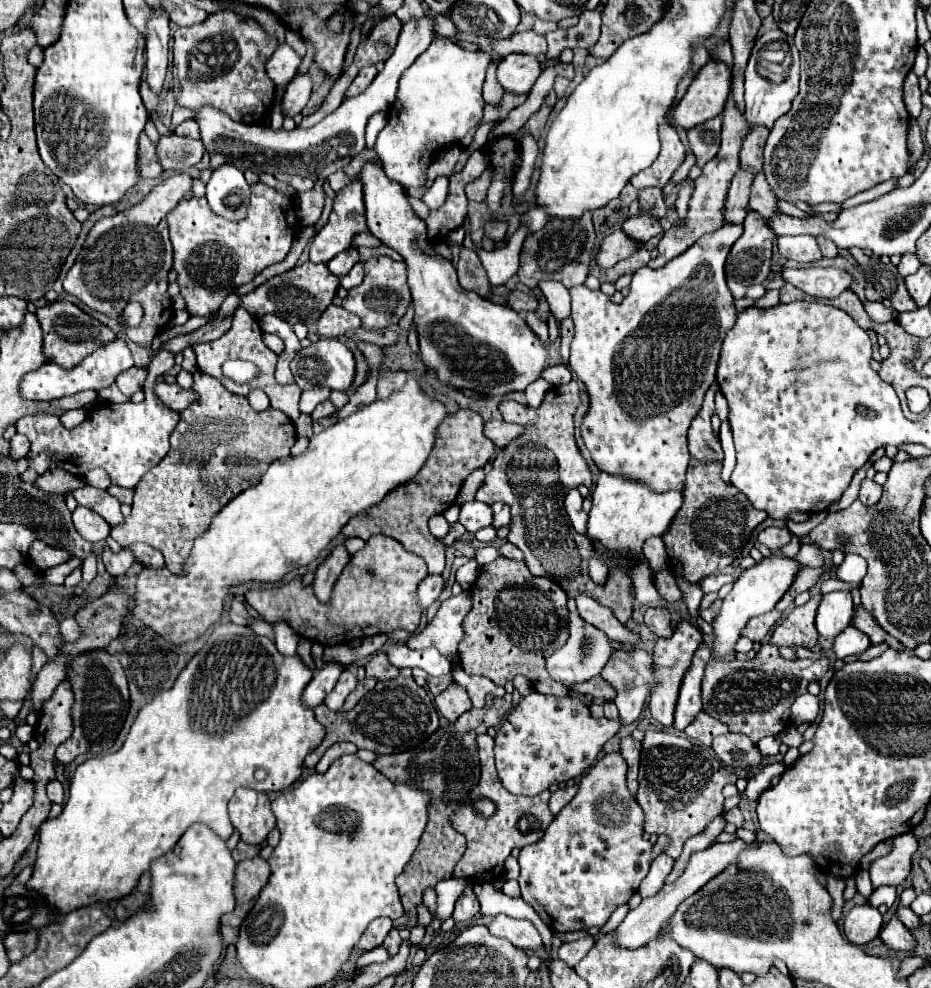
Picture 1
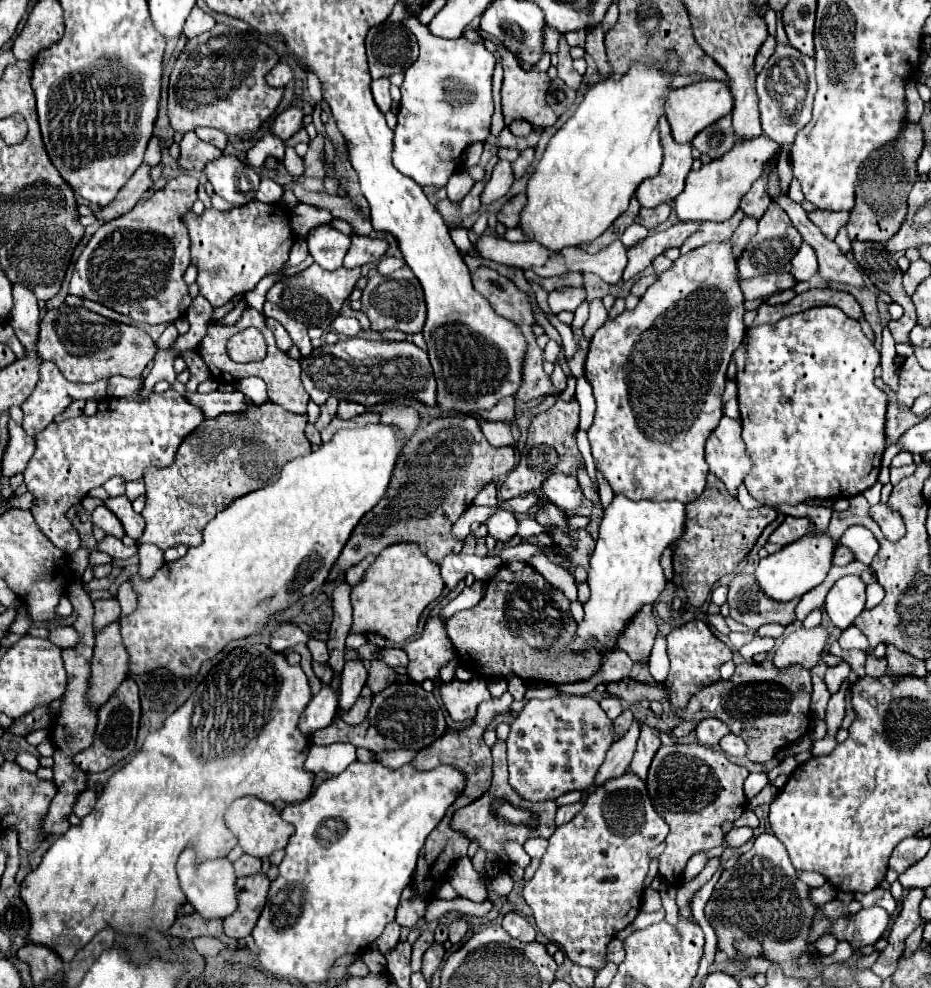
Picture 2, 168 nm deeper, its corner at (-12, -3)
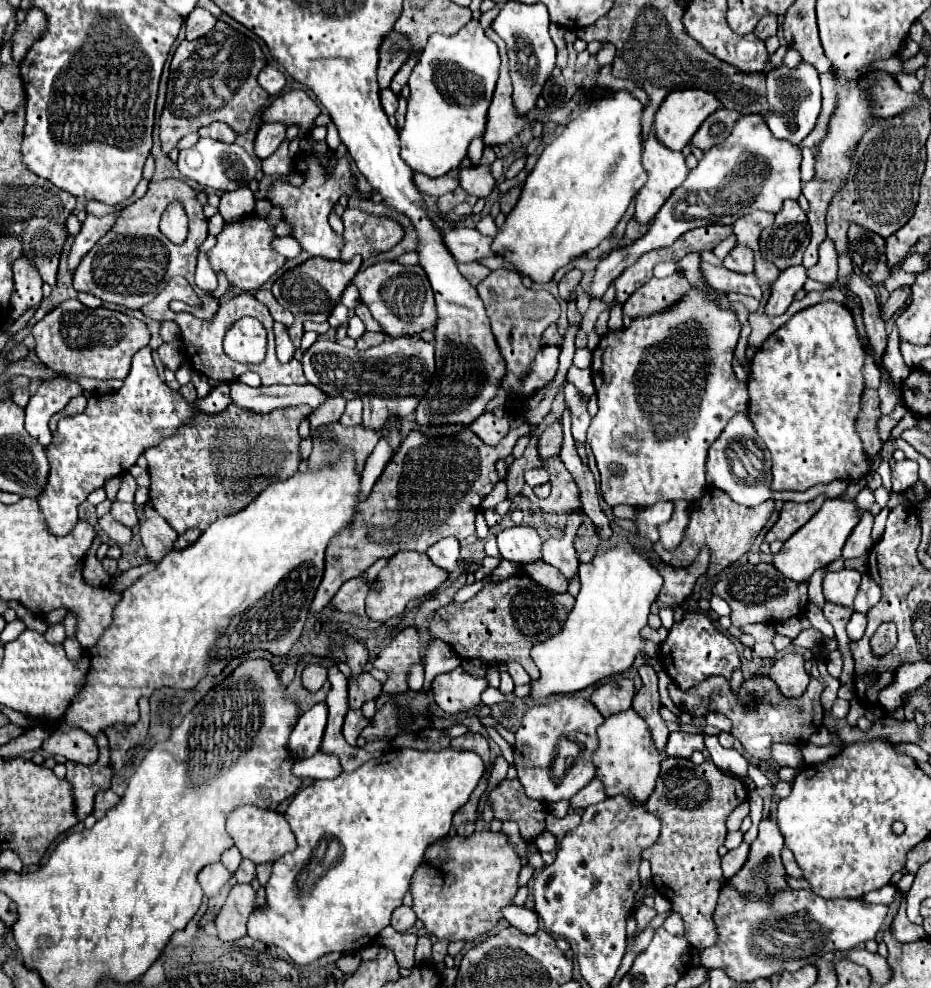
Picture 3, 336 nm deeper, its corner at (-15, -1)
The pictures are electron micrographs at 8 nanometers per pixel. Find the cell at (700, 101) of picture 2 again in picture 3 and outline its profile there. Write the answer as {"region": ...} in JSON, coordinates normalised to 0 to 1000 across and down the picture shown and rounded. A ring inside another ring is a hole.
{"region":[[[733,89],[733,91],[724,91],[720,93],[713,103],[709,105],[705,119],[702,119],[702,128],[705,128],[705,138],[711,142],[711,146],[715,146],[722,152],[733,152],[741,140],[748,136],[748,132],[752,130],[752,126],[767,113],[776,109],[773,101],[767,95],[760,95],[758,91],[752,89]]]}

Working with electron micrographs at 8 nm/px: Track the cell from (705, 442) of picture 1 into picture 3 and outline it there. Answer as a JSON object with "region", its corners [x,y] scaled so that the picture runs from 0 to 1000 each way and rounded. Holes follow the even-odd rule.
{"region":[[[791,419],[778,433],[778,437],[769,443],[769,447],[760,455],[760,468],[758,468],[758,482],[760,490],[778,496],[786,506],[799,512],[812,512],[818,510],[821,506],[840,506],[852,507],[855,509],[865,509],[874,506],[879,501],[886,501],[887,504],[900,504],[909,498],[910,487],[897,486],[892,490],[879,490],[865,498],[840,497],[829,498],[827,488],[827,460],[821,451],[821,447],[812,441],[808,427],[803,427],[801,419]],[[788,466],[793,466],[793,472],[799,474],[797,480],[791,478]]]}

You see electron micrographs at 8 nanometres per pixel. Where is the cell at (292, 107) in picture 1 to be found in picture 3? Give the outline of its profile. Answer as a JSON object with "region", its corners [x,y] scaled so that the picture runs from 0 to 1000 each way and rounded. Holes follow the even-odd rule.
{"region":[[[286,123],[281,126],[277,138],[275,138],[275,158],[277,160],[288,160],[299,148],[301,144],[307,140],[307,126],[303,123]]]}

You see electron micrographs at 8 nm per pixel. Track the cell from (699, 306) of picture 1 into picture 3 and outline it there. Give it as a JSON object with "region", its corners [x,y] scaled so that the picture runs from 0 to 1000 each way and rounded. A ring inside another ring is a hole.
{"region":[[[760,285],[756,289],[743,289],[726,308],[722,308],[713,316],[705,316],[698,320],[687,320],[681,322],[675,332],[668,332],[664,336],[651,336],[636,356],[636,383],[641,400],[642,417],[636,423],[636,429],[632,433],[632,449],[638,457],[644,482],[647,482],[647,502],[655,512],[662,510],[675,510],[675,512],[700,512],[711,506],[752,506],[758,496],[758,464],[760,464],[760,453],[763,449],[771,443],[773,435],[778,435],[782,423],[793,417],[803,415],[803,395],[801,387],[793,387],[788,377],[786,377],[786,356],[791,352],[791,346],[795,342],[795,326],[793,320],[786,312],[773,312],[769,302],[780,300],[780,296],[765,291]]]}

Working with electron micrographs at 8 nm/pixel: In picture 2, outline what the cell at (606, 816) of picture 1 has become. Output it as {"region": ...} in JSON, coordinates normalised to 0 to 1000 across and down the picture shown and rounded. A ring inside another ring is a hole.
{"region":[[[671,781],[667,787],[661,787],[648,798],[637,800],[628,810],[626,820],[613,832],[600,836],[590,848],[590,858],[581,868],[579,881],[562,897],[562,909],[573,921],[579,943],[600,955],[613,974],[643,984],[652,976],[652,955],[689,923],[691,893],[697,881],[697,862],[710,854],[714,846],[716,834],[704,822],[695,806],[693,791],[680,781]]]}

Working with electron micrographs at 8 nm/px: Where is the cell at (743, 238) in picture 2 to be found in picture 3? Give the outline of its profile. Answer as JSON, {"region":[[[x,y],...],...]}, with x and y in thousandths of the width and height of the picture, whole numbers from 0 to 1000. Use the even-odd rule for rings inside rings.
{"region":[[[791,247],[786,255],[778,261],[778,269],[795,277],[806,277],[810,275],[810,255],[799,247]]]}

